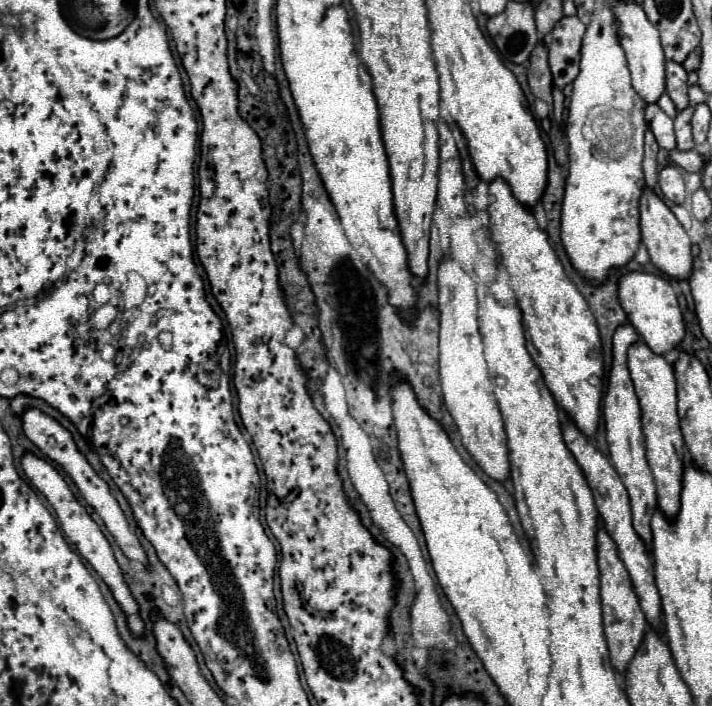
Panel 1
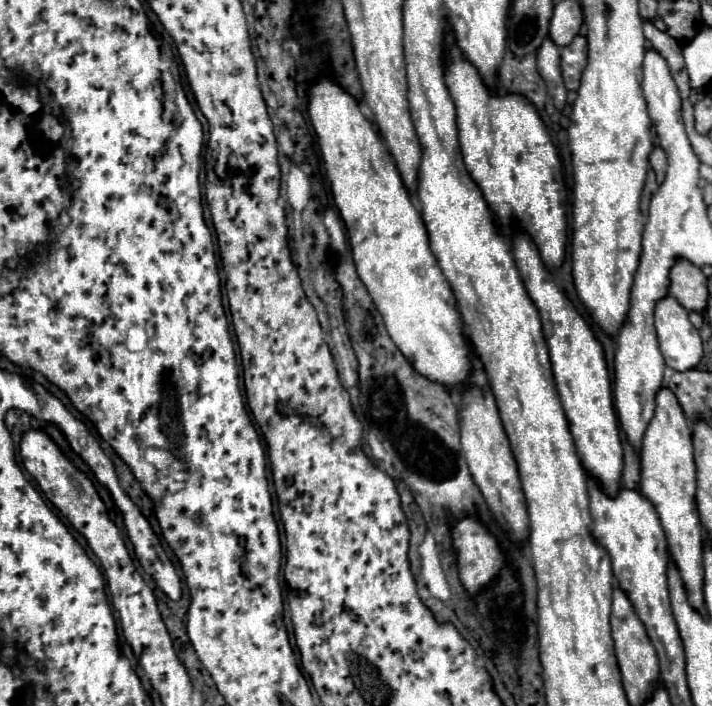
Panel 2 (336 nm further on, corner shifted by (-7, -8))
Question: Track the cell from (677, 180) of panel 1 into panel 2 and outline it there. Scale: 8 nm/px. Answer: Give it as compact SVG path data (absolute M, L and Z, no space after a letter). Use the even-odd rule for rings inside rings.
M660 147L652 149L652 153L650 153L650 167L654 169L656 179L660 181L664 177L664 173L666 173L666 155L664 155L664 151Z

